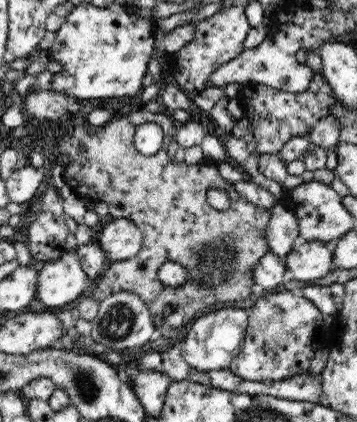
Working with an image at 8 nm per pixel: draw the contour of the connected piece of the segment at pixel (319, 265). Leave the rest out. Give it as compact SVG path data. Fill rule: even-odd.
M310 240L292 249L284 258L290 279L302 282L324 278L333 272L333 243Z

